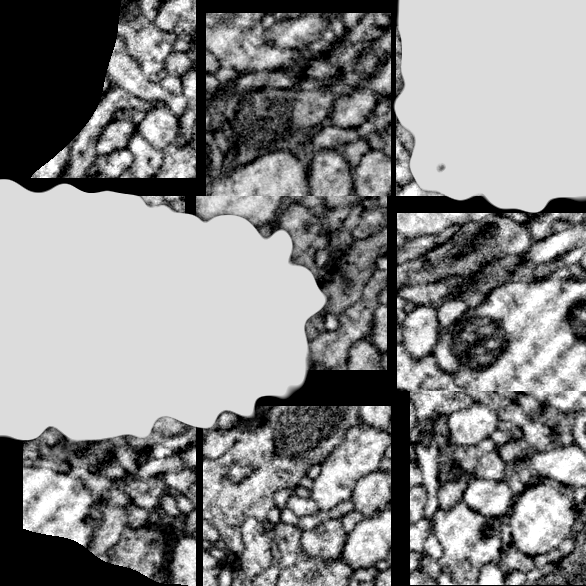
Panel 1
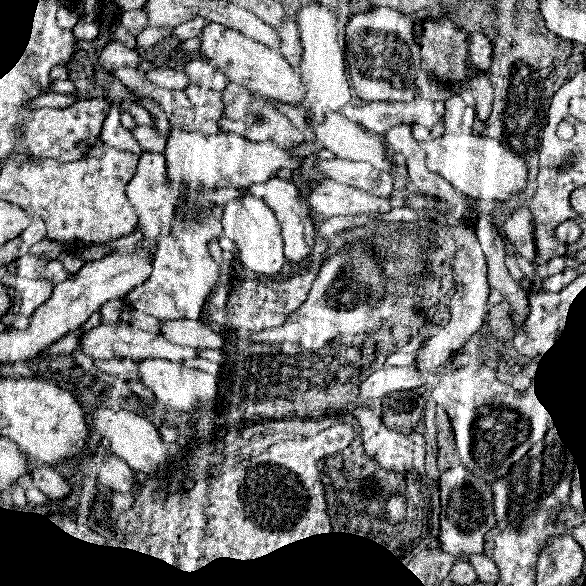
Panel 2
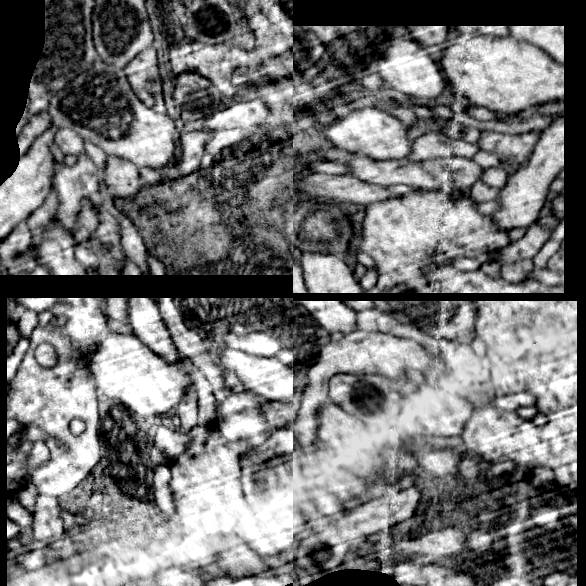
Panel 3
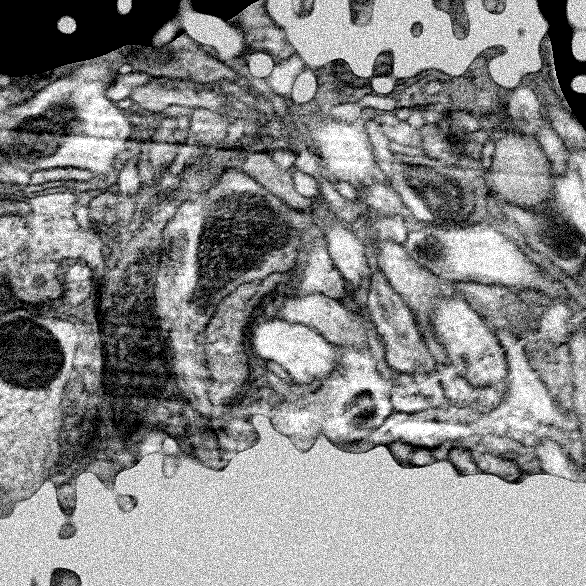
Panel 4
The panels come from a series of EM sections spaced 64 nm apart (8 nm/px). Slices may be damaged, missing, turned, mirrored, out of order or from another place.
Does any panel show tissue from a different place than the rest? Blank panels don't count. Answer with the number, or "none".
1

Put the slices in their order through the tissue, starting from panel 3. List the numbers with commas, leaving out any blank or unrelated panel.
3, 2, 4

